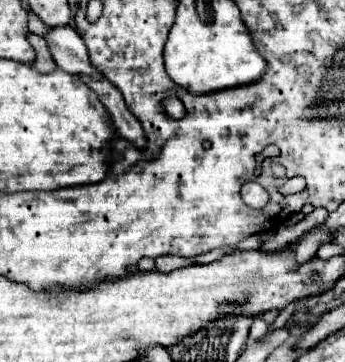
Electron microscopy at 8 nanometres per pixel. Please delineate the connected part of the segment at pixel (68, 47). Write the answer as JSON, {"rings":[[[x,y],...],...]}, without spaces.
{"rings":[[[51,27],[45,33],[45,41],[57,67],[71,75],[87,75],[93,79],[101,79],[101,73],[89,63],[83,39],[77,35],[77,31],[73,31],[73,27]]]}

